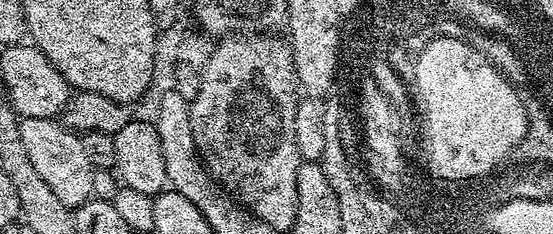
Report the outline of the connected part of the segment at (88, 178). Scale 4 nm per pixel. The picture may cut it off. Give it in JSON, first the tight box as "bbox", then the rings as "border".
{"bbox":[19,117,95,209],"border":[[[31,117],[21,119],[19,137],[23,137],[23,146],[27,149],[27,157],[31,157],[31,165],[35,165],[39,177],[47,181],[47,185],[55,192],[55,197],[63,201],[63,205],[76,209],[93,198],[95,169],[91,161],[87,161],[83,141],[78,132],[69,130],[56,118]]]}

